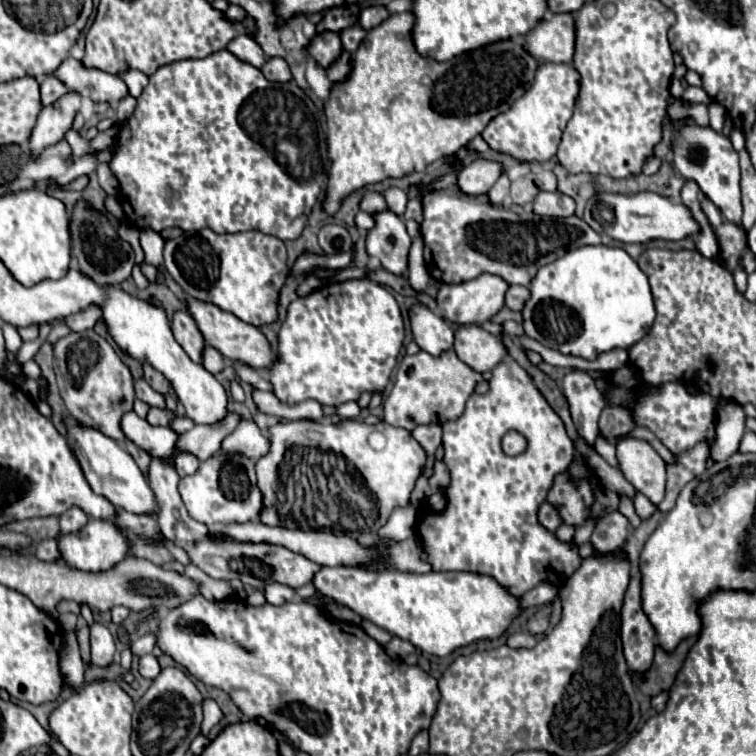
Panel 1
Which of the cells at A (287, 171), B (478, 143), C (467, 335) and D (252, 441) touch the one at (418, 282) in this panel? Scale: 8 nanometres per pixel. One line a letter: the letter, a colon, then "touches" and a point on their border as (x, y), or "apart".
A: apart
B: apart
C: apart
D: apart

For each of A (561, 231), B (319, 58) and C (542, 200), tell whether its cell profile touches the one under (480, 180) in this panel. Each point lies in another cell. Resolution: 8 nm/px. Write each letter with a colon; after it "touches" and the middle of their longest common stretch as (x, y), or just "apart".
A: touches (466, 192)
B: apart
C: apart

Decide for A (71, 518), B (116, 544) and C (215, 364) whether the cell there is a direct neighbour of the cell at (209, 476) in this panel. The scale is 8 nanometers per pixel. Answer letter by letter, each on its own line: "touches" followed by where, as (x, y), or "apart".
A: apart
B: apart
C: apart

